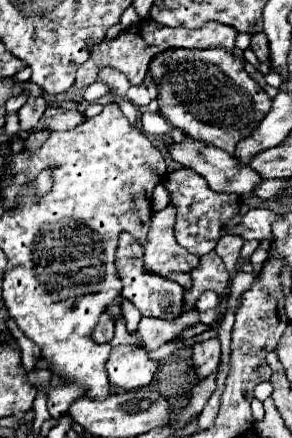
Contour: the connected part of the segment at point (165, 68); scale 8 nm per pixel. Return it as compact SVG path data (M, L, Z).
M167 49L151 61L151 73L153 71L161 71L157 77L159 113L191 139L219 147L229 155L235 155L237 141L249 137L271 109L271 97L245 73L243 61L225 49Z

